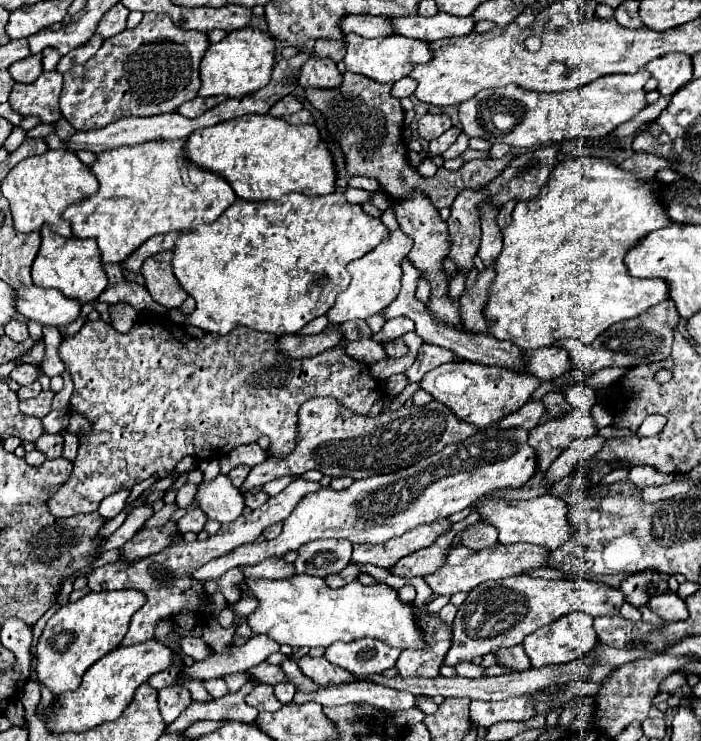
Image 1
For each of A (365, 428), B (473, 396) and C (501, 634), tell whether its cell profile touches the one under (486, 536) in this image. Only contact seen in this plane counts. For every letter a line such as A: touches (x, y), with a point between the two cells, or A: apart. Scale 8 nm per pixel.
A: apart
B: apart
C: apart

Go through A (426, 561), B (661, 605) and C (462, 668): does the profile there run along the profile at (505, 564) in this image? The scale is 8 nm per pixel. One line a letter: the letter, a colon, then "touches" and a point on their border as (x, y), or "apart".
A: touches (440, 565)
B: apart
C: apart

